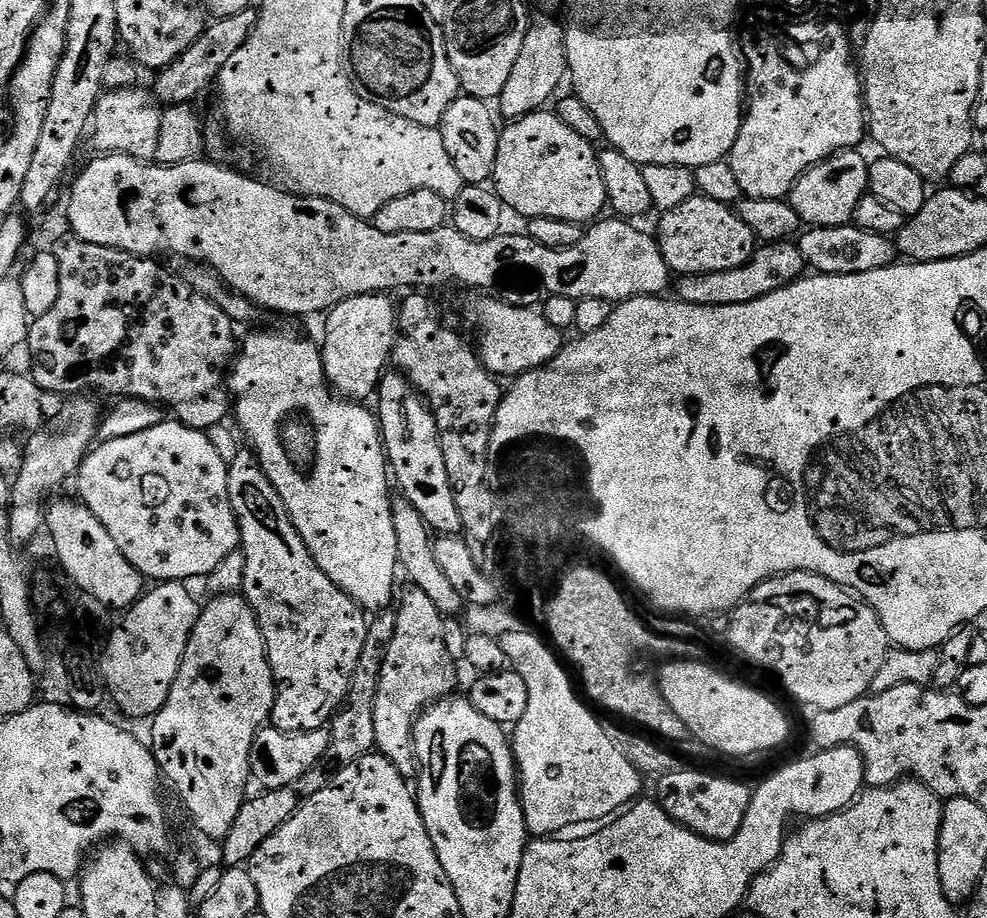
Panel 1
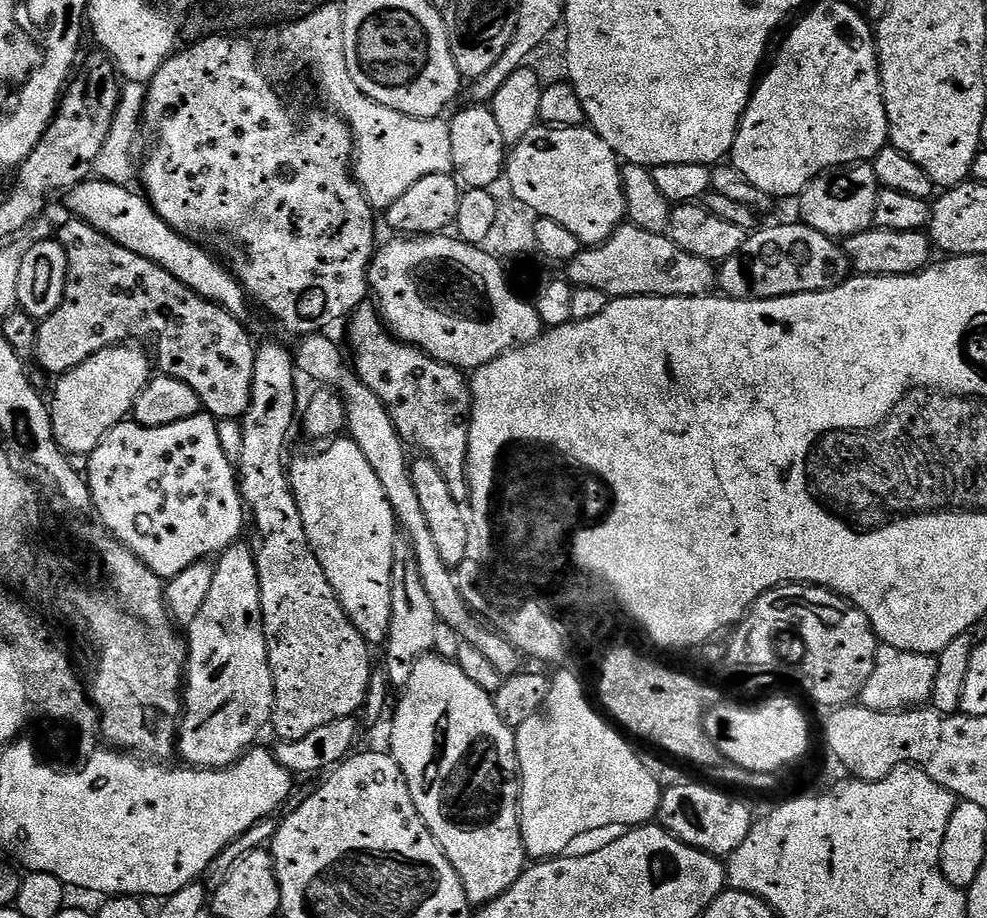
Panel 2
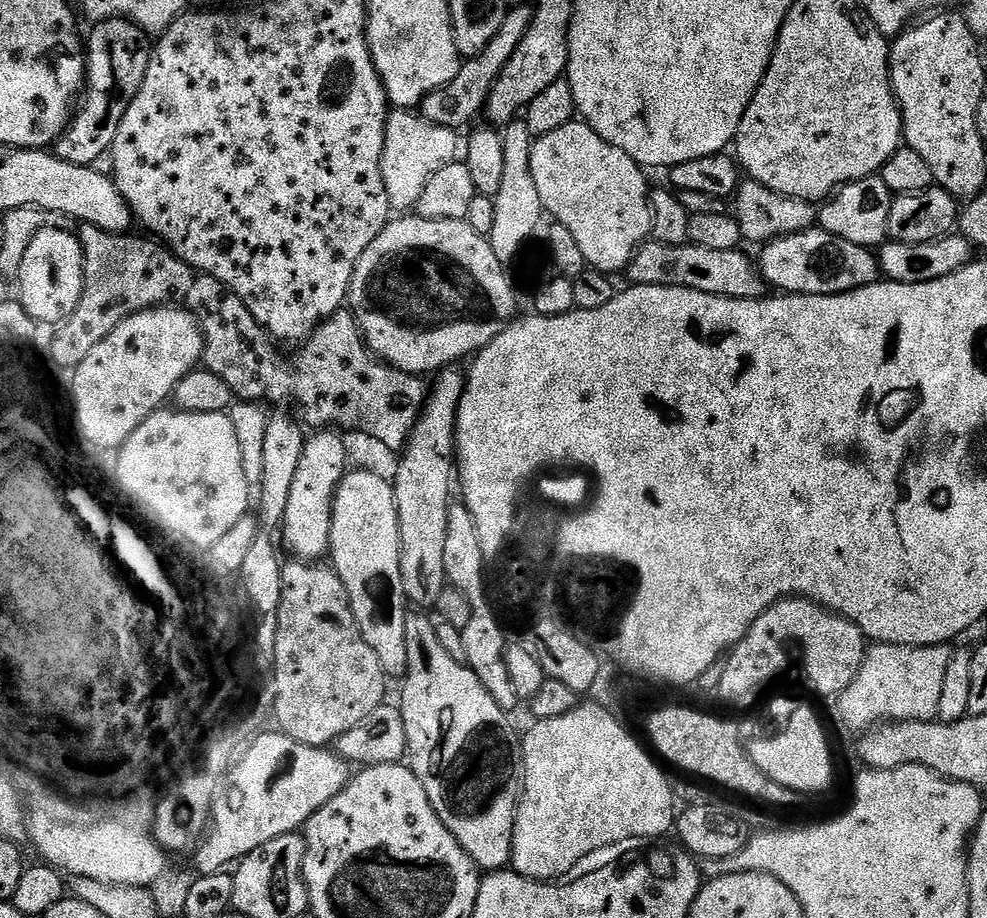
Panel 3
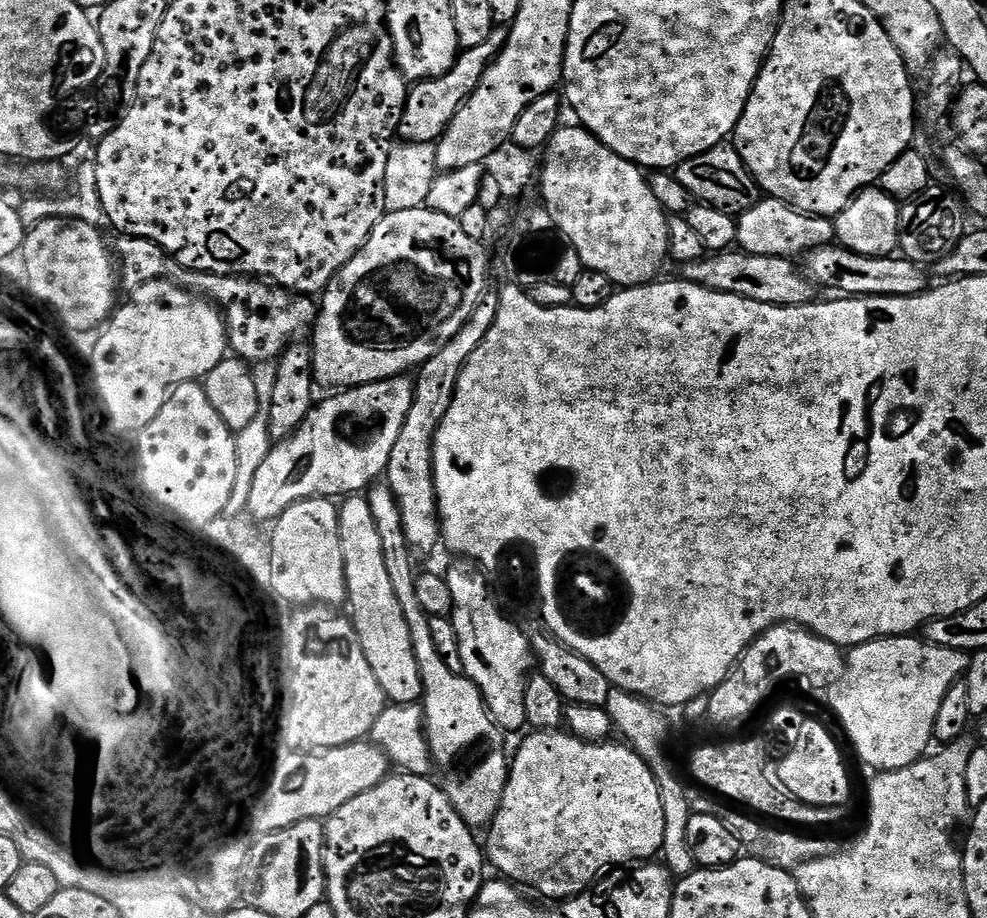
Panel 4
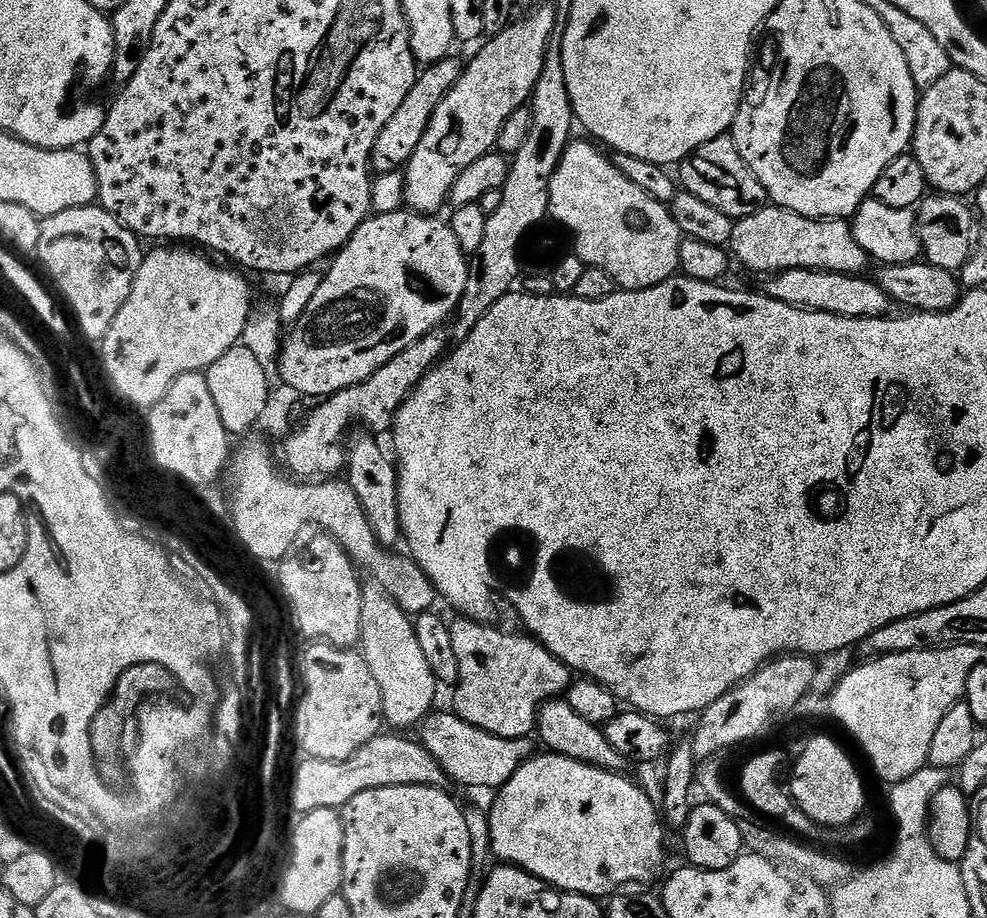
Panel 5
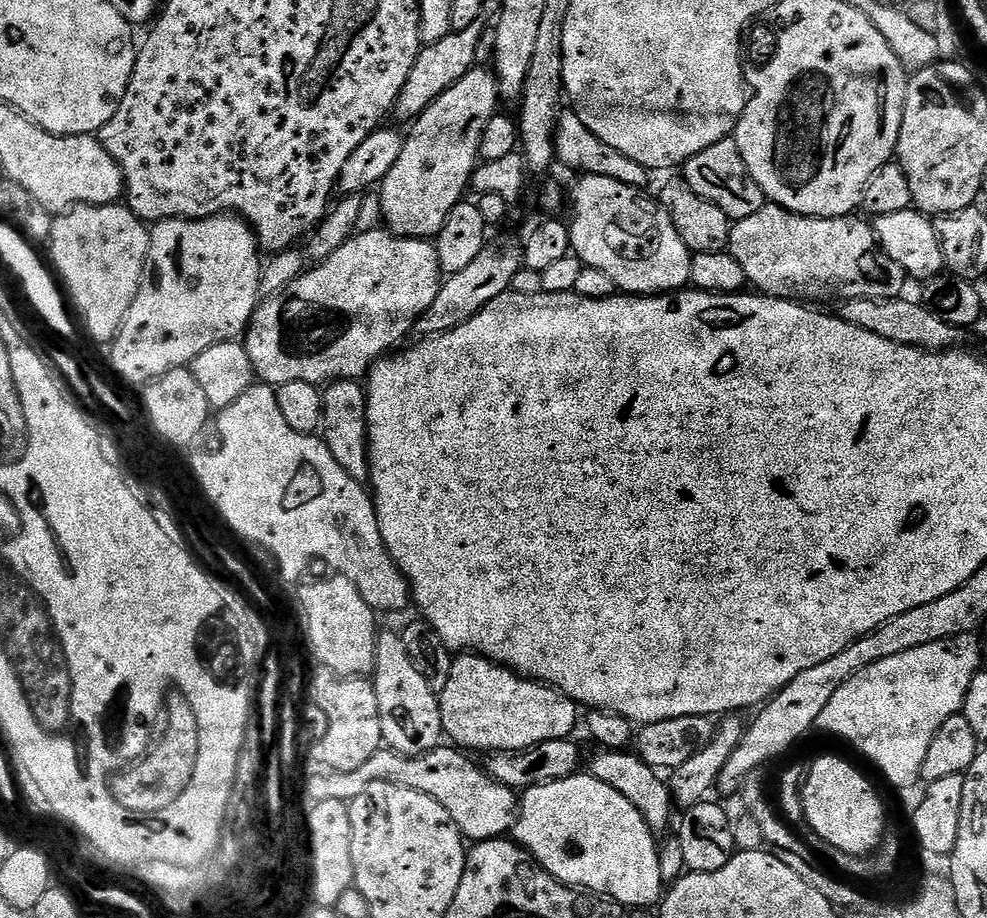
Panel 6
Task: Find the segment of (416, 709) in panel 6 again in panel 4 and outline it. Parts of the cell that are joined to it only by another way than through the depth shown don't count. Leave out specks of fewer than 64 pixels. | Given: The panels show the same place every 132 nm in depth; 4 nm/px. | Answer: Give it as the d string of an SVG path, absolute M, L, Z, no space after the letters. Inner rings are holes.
M360 494L347 497L339 509L342 554L348 583L347 603L352 604L350 619L356 626L362 650L366 650L370 670L374 670L374 678L378 678L378 686L382 686L385 697L394 704L415 704L423 697L424 683L398 594L394 594L394 585L386 570L386 554L382 554L382 538L378 535L374 513L367 499Z

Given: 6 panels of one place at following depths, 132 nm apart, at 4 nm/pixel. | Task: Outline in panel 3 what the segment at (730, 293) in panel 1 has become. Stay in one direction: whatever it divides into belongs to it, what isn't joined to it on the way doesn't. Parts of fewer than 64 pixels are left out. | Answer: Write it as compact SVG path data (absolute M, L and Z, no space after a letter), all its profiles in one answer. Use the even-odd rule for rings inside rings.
M819 226L805 232L780 236L759 249L760 277L769 289L794 296L833 296L865 288L881 279L880 261L873 249L854 246L846 238L838 238Z

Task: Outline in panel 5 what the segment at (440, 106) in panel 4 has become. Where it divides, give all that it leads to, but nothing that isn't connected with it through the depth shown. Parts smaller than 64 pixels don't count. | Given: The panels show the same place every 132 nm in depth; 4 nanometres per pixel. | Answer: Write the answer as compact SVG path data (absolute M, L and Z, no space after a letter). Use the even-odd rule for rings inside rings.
M449 54L445 60L427 65L417 75L416 85L410 90L406 102L398 110L398 114L394 114L390 122L386 122L386 130L378 134L378 142L372 151L372 167L377 173L394 172L407 165L414 150L418 150L418 142L422 142L422 134L426 134L426 126L430 126L430 118L434 118L434 110L438 110L446 94L464 73L465 67L463 59L455 60L455 55Z

